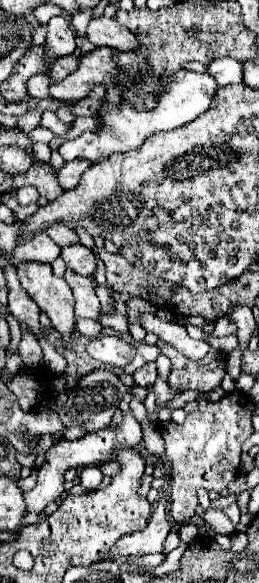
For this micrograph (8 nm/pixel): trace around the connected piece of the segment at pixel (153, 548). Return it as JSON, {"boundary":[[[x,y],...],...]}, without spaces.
{"boundary":[[[157,506],[149,518],[149,524],[135,534],[127,534],[119,538],[119,542],[115,544],[115,550],[111,550],[111,554],[107,554],[107,558],[103,560],[117,560],[121,556],[141,556],[141,554],[151,554],[151,552],[163,552],[163,542],[169,530],[171,526],[167,522],[165,508]]]}

